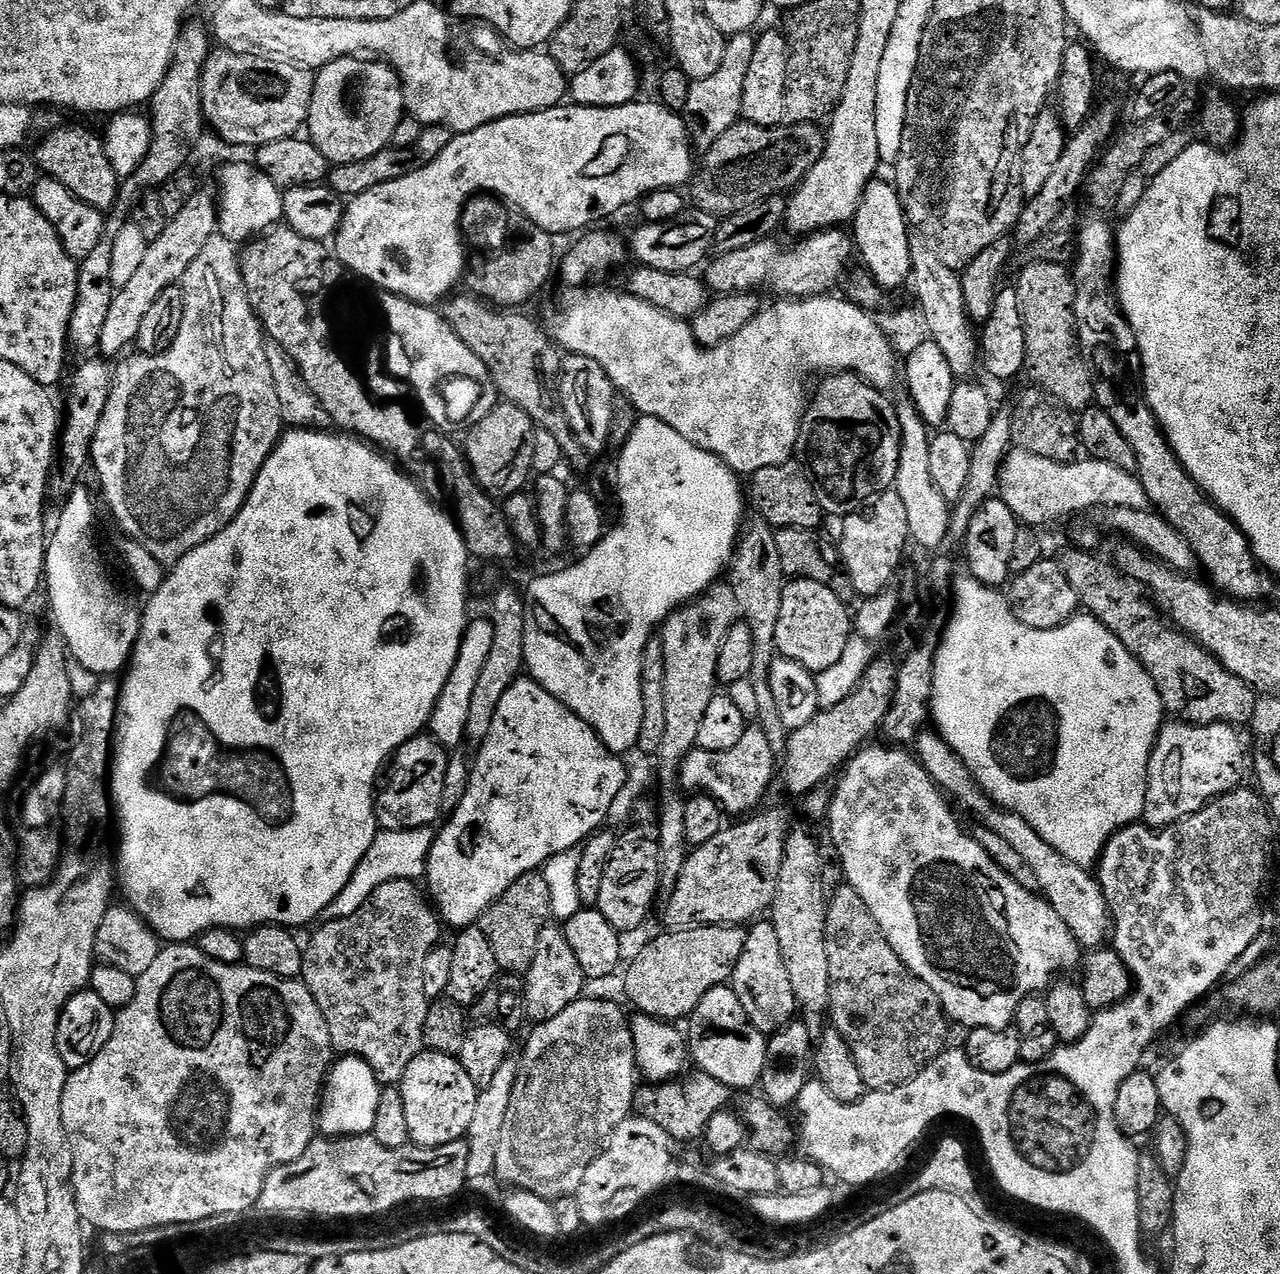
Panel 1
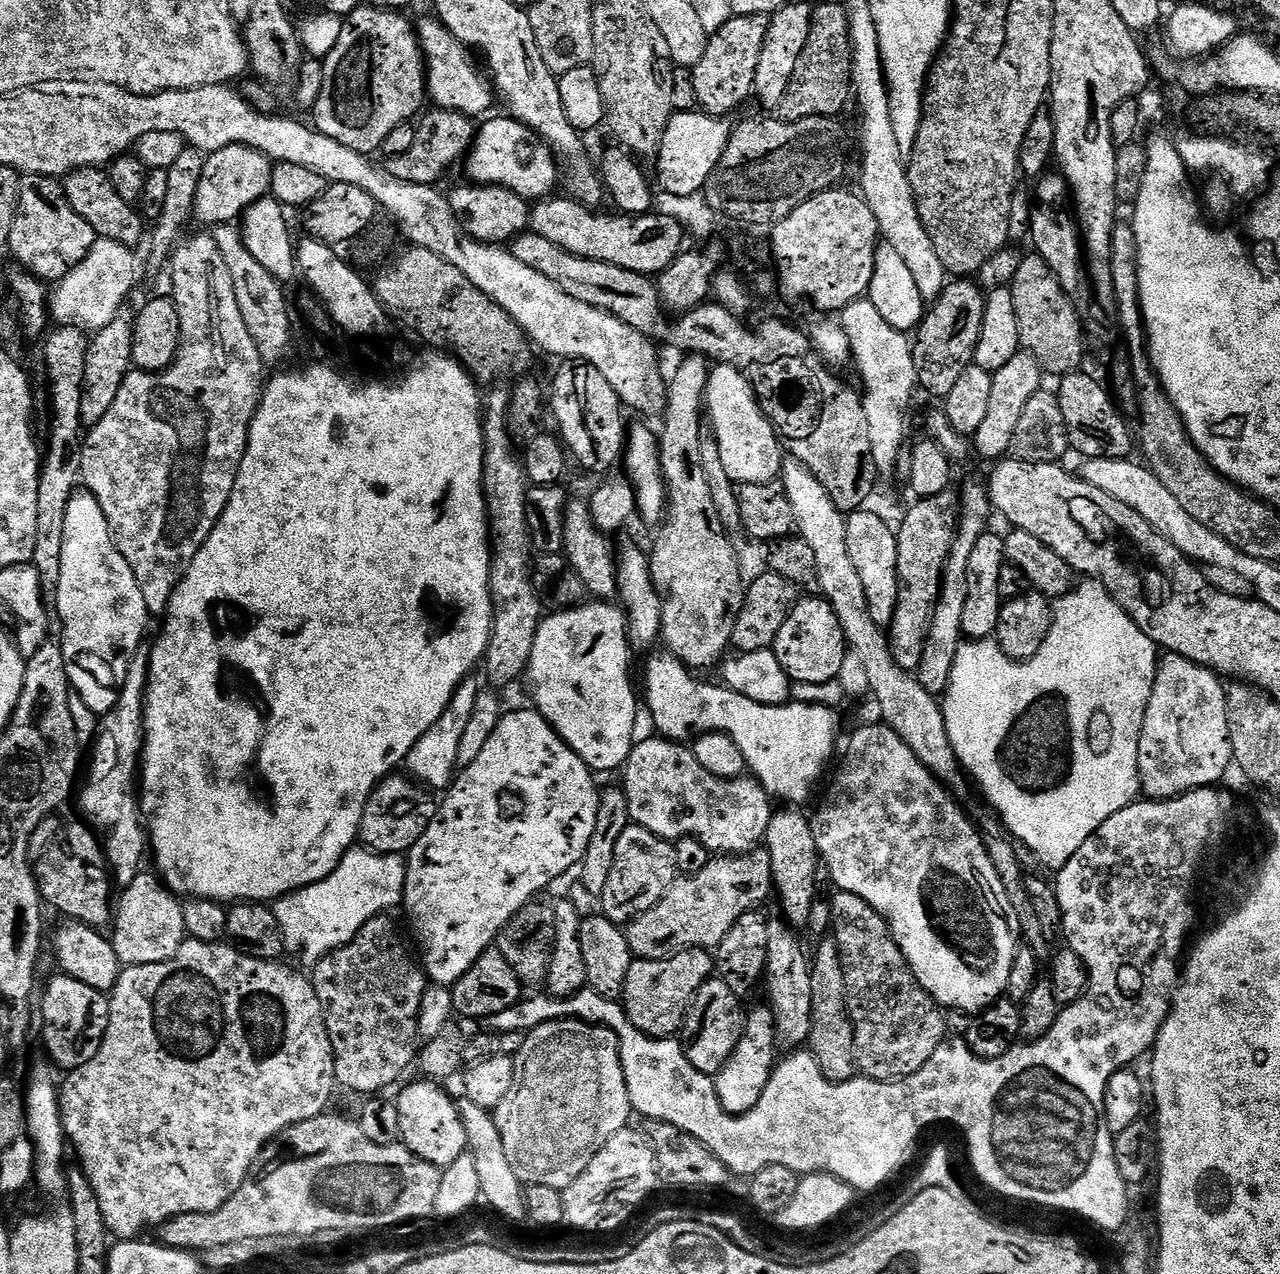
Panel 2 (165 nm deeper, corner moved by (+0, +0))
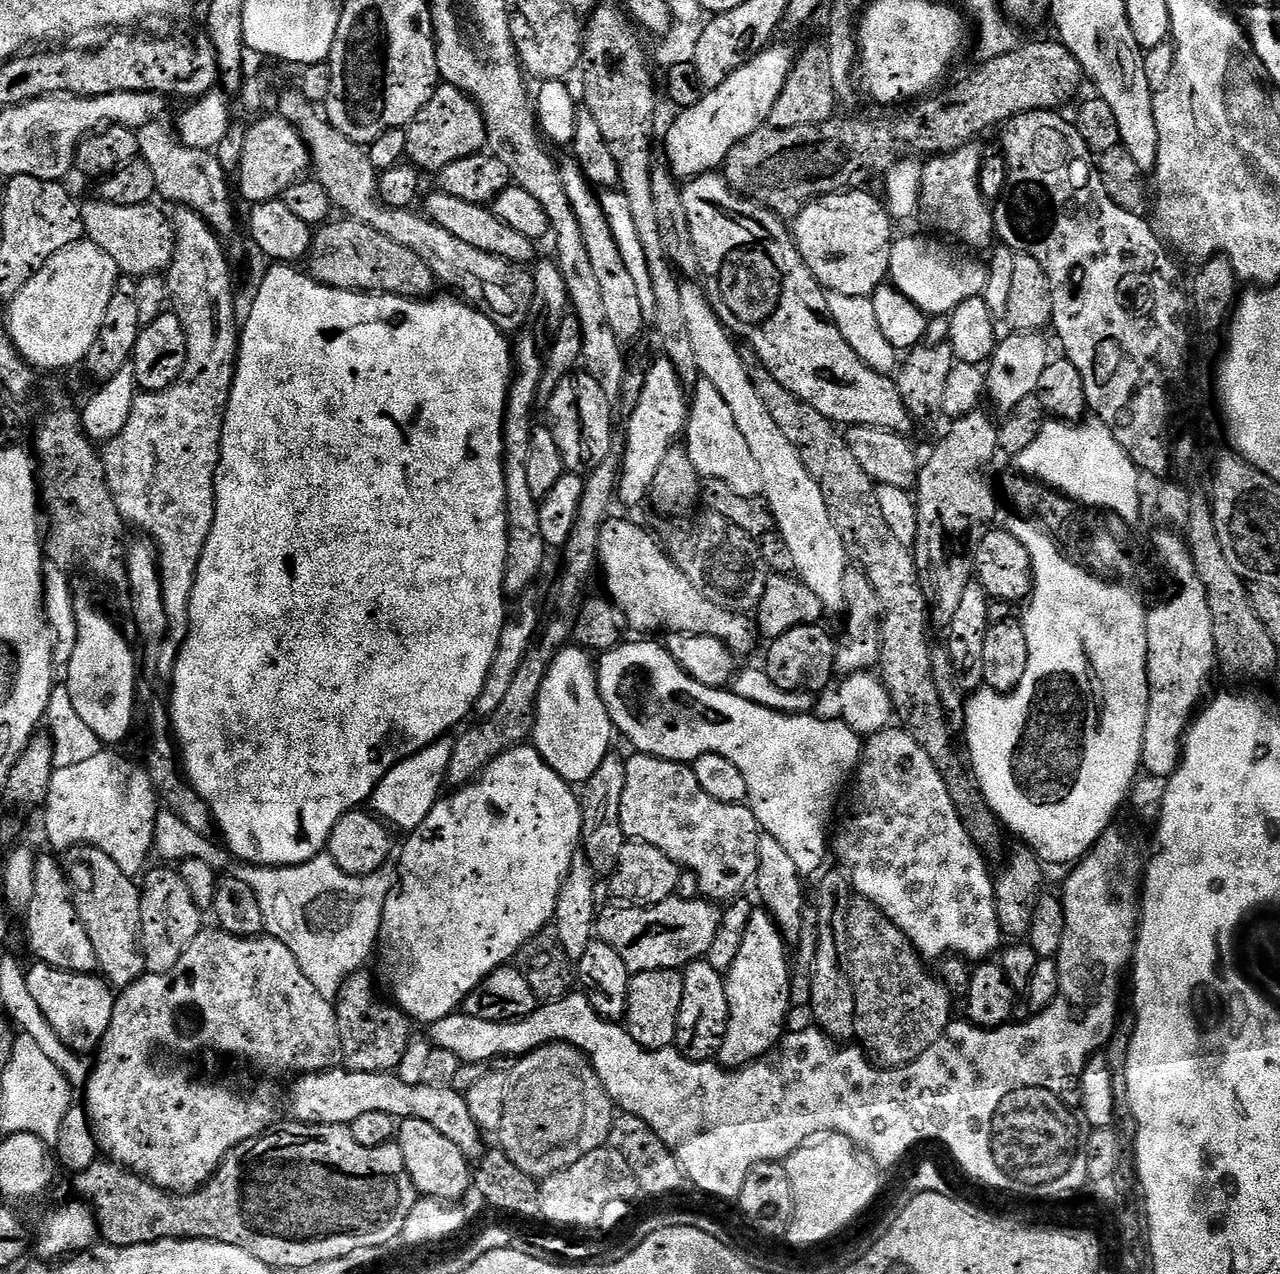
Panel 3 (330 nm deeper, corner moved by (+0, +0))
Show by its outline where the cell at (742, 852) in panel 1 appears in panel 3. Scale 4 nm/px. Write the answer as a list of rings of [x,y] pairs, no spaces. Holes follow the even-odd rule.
[[[675,894],[669,900],[652,904],[648,908],[616,907],[620,908],[599,909],[594,936],[606,942],[606,946],[618,950],[622,962],[626,962],[632,974],[663,968],[680,970],[695,960],[705,959],[714,943],[714,934],[718,934],[722,915],[721,909],[707,898],[679,900]]]

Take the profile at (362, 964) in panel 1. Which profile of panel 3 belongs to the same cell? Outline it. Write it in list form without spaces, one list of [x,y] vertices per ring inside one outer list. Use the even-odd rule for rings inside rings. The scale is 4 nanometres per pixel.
[[[368,970],[348,975],[334,1001],[344,1051],[343,1067],[359,1072],[390,1072],[399,1069],[402,1054],[406,1054],[406,1046],[413,1035],[414,1024],[395,1003],[387,1003],[383,1004],[376,997],[376,984]]]

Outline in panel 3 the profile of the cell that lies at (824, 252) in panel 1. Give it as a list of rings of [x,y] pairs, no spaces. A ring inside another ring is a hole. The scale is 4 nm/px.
[[[845,190],[812,200],[794,217],[790,231],[806,266],[812,271],[821,288],[838,294],[871,297],[889,279],[888,267],[894,243],[892,227],[894,221],[879,195],[871,196],[868,190]]]

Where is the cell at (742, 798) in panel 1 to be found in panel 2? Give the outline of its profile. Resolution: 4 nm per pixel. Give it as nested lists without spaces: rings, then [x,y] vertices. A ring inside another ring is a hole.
[[[641,739],[633,743],[632,752],[622,769],[622,787],[630,806],[632,823],[658,834],[663,840],[675,842],[683,836],[697,836],[713,854],[739,854],[761,847],[770,826],[774,800],[760,785],[759,780],[751,774],[735,776],[729,780],[718,778],[710,774],[710,770],[702,770],[702,762],[694,758],[691,747],[675,740],[655,739]]]

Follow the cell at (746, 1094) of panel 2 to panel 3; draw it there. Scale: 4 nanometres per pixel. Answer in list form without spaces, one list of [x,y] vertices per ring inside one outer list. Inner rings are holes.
[[[752,911],[750,922],[746,924],[742,938],[742,947],[738,950],[738,958],[734,960],[732,969],[724,976],[726,998],[728,999],[728,1025],[726,1026],[726,1038],[722,1042],[718,1057],[719,1063],[723,1067],[735,1070],[745,1068],[747,1064],[753,1064],[756,1060],[761,1060],[766,1053],[775,1048],[780,1037],[785,1035],[784,1023],[787,1022],[788,1010],[790,1011],[789,973],[790,952],[786,947],[784,937],[780,934],[780,927],[768,912]]]

